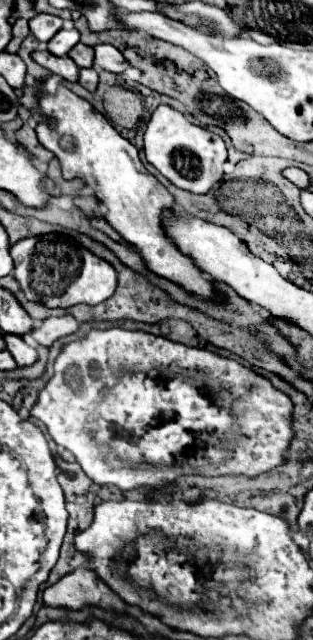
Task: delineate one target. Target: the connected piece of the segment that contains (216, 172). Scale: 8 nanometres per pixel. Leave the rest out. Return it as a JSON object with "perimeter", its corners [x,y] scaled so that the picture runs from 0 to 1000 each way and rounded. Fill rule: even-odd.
{"perimeter":[[[505,164],[466,195],[460,239],[473,255],[486,255],[562,292],[613,302],[665,302],[709,280],[722,223],[671,202],[607,192],[569,170],[543,164]]]}

